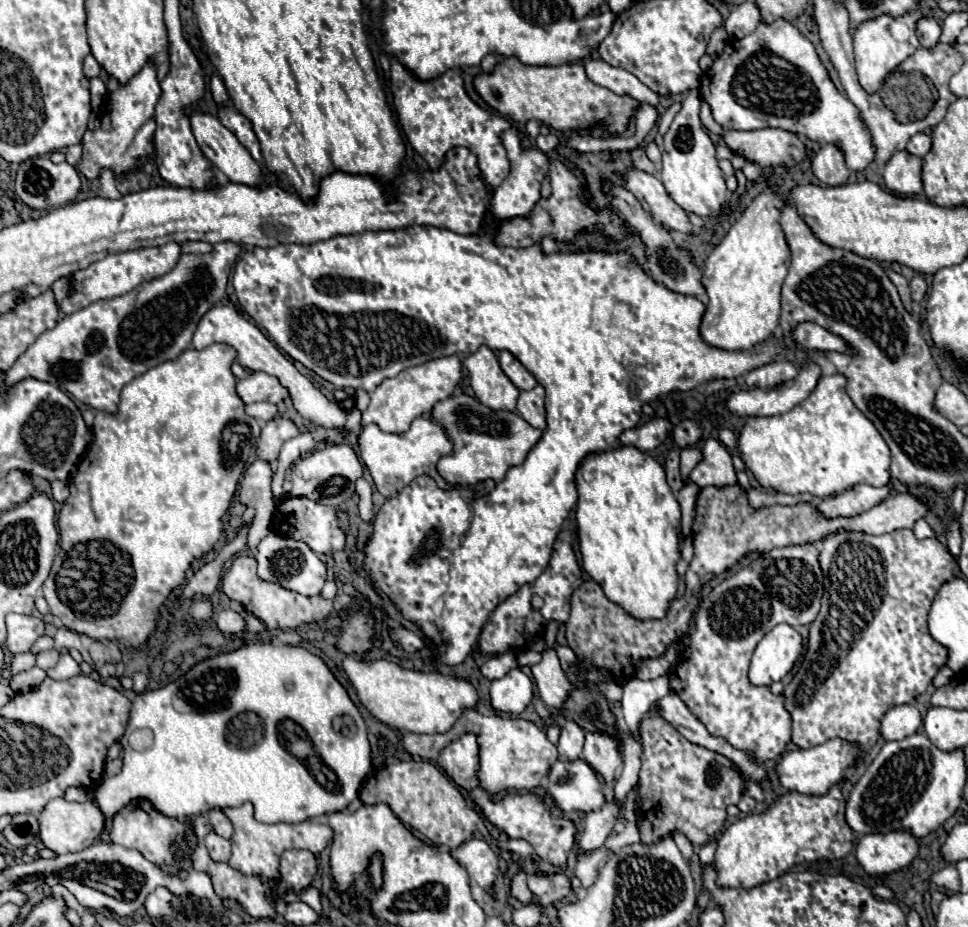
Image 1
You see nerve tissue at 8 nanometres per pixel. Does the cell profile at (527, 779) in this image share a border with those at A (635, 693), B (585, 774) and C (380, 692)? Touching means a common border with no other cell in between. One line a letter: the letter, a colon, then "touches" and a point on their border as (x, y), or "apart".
A: apart
B: touches (548, 770)
C: touches (440, 732)

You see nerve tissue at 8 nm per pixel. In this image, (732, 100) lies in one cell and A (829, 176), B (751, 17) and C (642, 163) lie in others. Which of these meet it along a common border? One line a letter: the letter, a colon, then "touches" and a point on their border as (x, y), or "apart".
A: touches (842, 153)
B: touches (747, 35)
C: apart

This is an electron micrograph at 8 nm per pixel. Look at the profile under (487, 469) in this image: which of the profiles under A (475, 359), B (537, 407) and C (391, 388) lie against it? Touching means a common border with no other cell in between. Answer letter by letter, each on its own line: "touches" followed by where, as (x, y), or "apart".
A: touches (488, 406)
B: touches (527, 421)
C: touches (439, 401)

